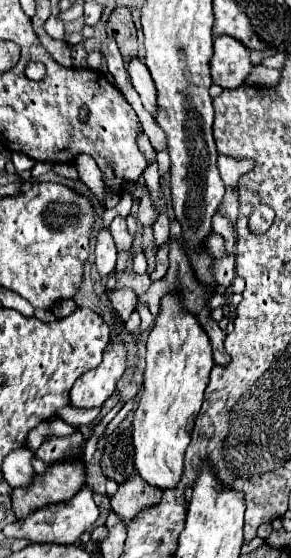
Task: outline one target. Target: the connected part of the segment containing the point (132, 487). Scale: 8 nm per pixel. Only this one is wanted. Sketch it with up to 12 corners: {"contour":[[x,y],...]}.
{"contour":[[138,474],[110,498],[128,526],[142,510],[160,502],[162,490]]}

